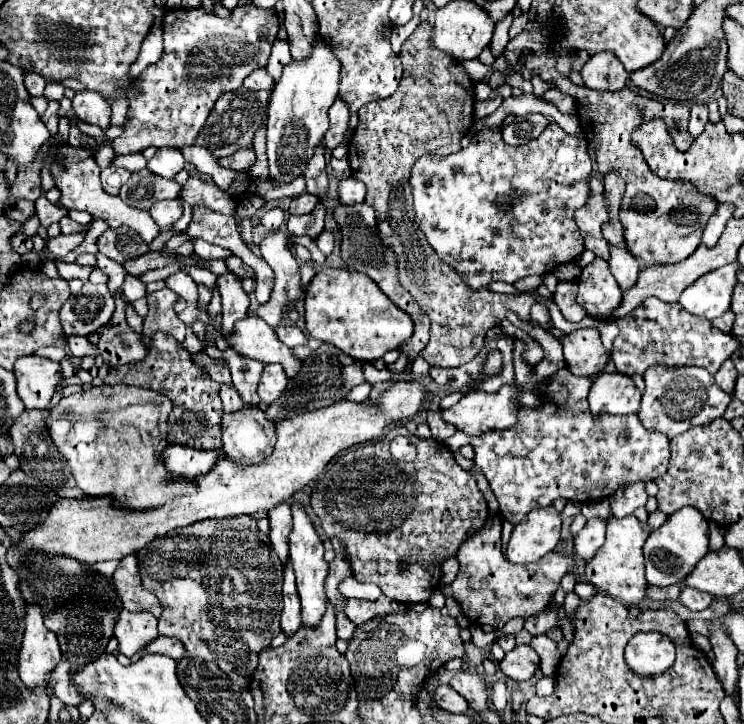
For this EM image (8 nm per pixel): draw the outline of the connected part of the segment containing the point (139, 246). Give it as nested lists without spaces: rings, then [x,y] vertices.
[[[120,227],[120,231],[112,231],[112,229],[104,231],[98,237],[96,245],[100,253],[114,259],[116,263],[136,259],[146,251],[150,251],[146,241],[142,241],[140,235],[136,235],[136,231],[128,231],[128,227]]]

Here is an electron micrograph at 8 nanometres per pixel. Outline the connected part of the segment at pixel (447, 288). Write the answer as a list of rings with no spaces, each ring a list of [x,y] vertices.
[[[420,23],[416,27],[416,31],[404,41],[404,45],[400,49],[400,61],[404,67],[404,75],[398,85],[398,91],[394,95],[390,95],[388,99],[374,101],[374,103],[360,107],[358,127],[348,143],[348,161],[352,167],[352,175],[358,177],[360,181],[364,181],[364,185],[368,189],[366,201],[376,209],[380,239],[386,245],[390,245],[398,255],[400,281],[410,291],[410,295],[420,303],[422,311],[426,311],[426,315],[430,317],[430,323],[432,323],[430,325],[430,341],[422,349],[420,355],[430,365],[458,367],[458,365],[468,363],[480,351],[488,327],[498,325],[498,317],[506,317],[508,309],[514,307],[514,311],[524,321],[532,323],[530,307],[536,303],[538,293],[524,291],[524,293],[508,295],[508,293],[492,293],[486,289],[470,291],[470,287],[464,283],[464,279],[458,277],[456,269],[450,267],[448,263],[444,263],[436,255],[436,251],[432,251],[432,247],[426,243],[424,233],[416,227],[416,223],[412,219],[412,195],[410,195],[410,187],[408,187],[408,169],[424,153],[448,155],[448,153],[456,153],[460,149],[460,139],[466,135],[466,131],[470,129],[470,125],[474,121],[474,117],[472,117],[474,85],[472,85],[470,77],[466,75],[460,61],[454,61],[450,55],[446,55],[444,51],[440,51],[432,45],[432,25],[430,23]]]

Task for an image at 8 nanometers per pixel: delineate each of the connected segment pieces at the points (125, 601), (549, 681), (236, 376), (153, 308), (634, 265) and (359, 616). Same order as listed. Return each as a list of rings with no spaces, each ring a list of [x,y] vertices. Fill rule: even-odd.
[[[126,555],[116,573],[112,575],[114,589],[122,601],[122,609],[126,611],[152,611],[156,617],[160,615],[162,607],[158,599],[142,587],[140,575],[138,575],[138,561],[136,555]]]
[[[542,677],[538,683],[536,683],[536,693],[538,695],[550,695],[552,691],[554,691],[554,687],[556,687],[556,679],[554,677]]]
[[[208,346],[203,349],[203,352],[210,357],[224,357],[228,361],[230,373],[232,373],[232,383],[238,389],[244,403],[256,403],[256,405],[260,403],[260,399],[256,395],[256,387],[260,383],[264,363],[260,363],[256,359],[246,359],[246,357],[238,359],[238,355],[232,349],[220,351],[215,346]]]
[[[162,289],[156,293],[148,293],[148,315],[144,317],[144,335],[152,337],[156,331],[164,331],[178,339],[180,343],[186,337],[186,325],[178,319],[174,311],[176,293],[172,289]]]
[[[610,245],[610,261],[608,263],[610,263],[610,271],[616,277],[622,291],[636,283],[640,265],[638,265],[638,259],[634,255],[630,255],[626,249]]]
[[[382,597],[378,601],[366,601],[366,599],[348,599],[348,607],[344,609],[344,613],[348,615],[348,619],[354,625],[362,625],[368,619],[376,617],[376,615],[386,615],[392,611],[392,603]]]

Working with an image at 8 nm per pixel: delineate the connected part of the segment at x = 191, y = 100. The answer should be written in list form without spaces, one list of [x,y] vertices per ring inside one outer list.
[[[244,5],[230,11],[228,17],[218,17],[212,11],[204,11],[204,7],[198,9],[168,9],[162,19],[164,29],[164,53],[160,61],[148,65],[140,77],[132,81],[132,87],[128,89],[128,115],[126,123],[122,125],[122,135],[112,141],[112,147],[116,155],[128,155],[142,151],[150,145],[154,147],[186,147],[194,145],[200,129],[204,127],[214,103],[220,99],[220,95],[228,91],[236,91],[242,87],[242,81],[256,69],[266,67],[266,61],[270,57],[270,49],[276,41],[280,23],[274,11],[270,9],[258,9],[256,5]]]

